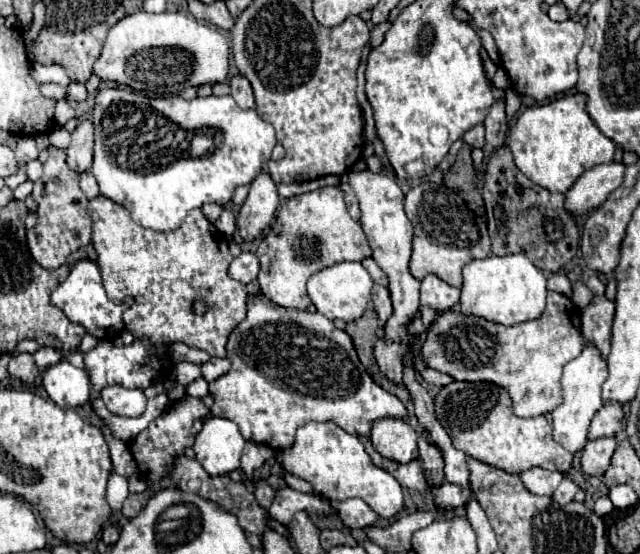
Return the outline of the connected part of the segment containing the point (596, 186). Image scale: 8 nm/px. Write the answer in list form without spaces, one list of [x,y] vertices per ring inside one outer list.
[[[604,163],[600,167],[588,169],[580,179],[568,189],[564,207],[572,215],[584,215],[588,211],[598,209],[604,199],[620,187],[624,179],[622,163]]]

